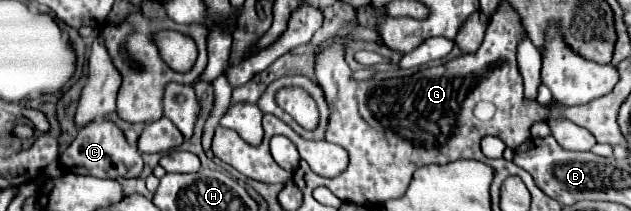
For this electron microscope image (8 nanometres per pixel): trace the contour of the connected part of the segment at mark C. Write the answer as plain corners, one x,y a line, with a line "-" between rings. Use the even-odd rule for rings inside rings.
97,119
85,127
81,127
79,135
63,151
59,161
61,161
61,167
69,173
93,175
93,177
101,177
101,179
105,179
105,177
107,179
135,179
143,171
141,153
125,141
123,133
111,121
105,121
105,119

